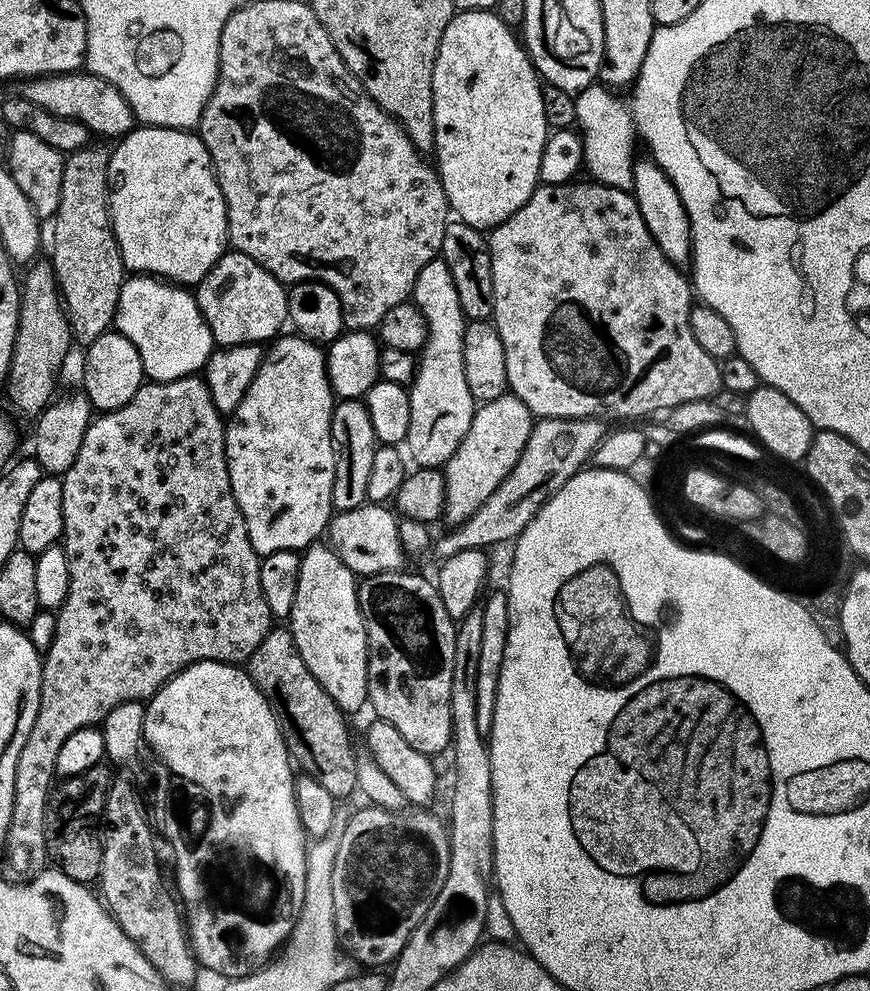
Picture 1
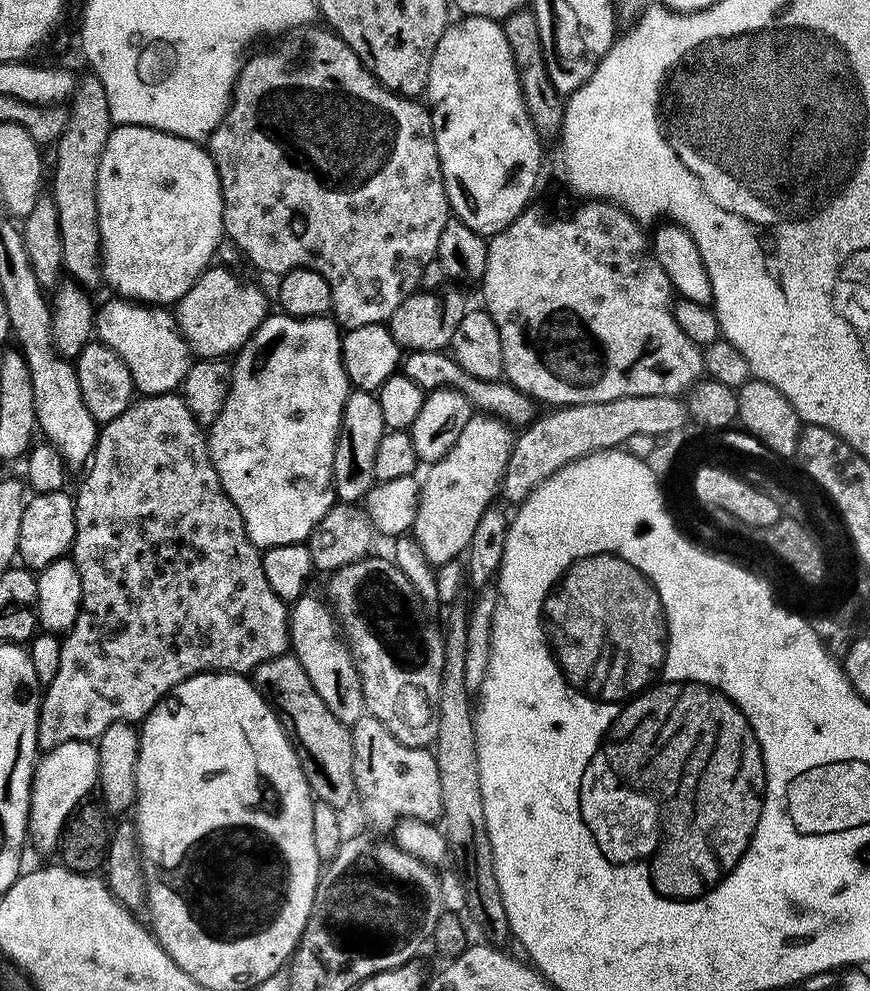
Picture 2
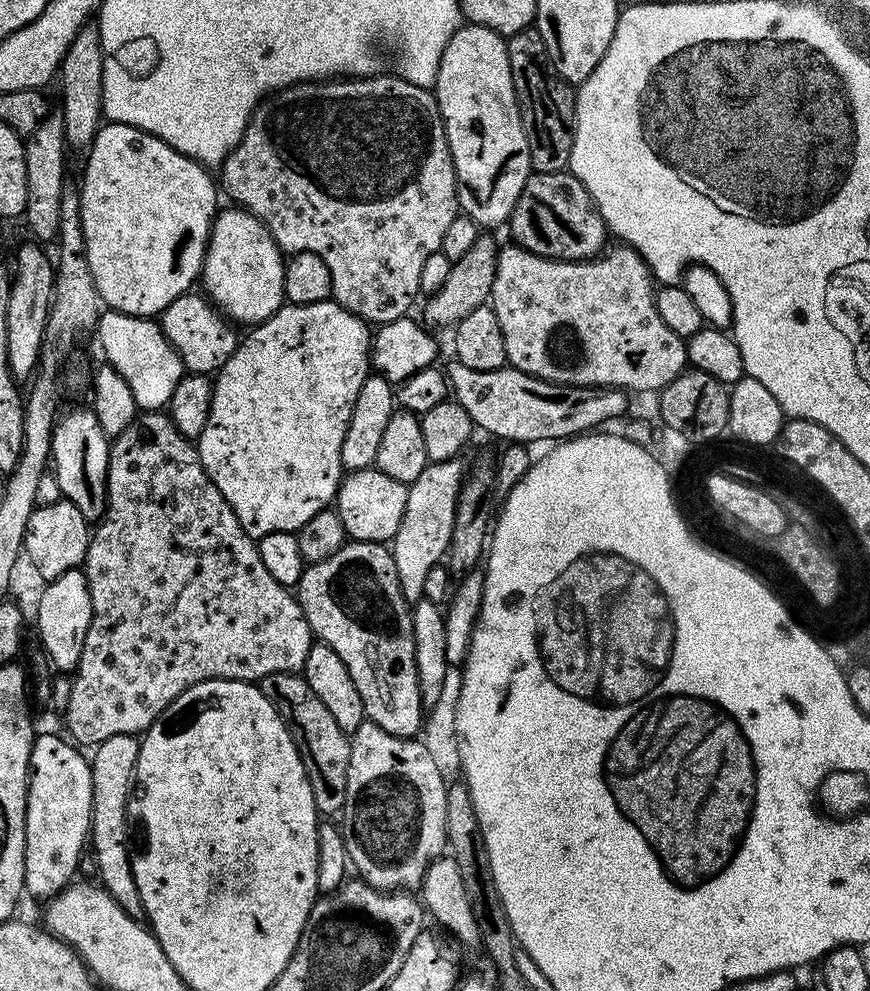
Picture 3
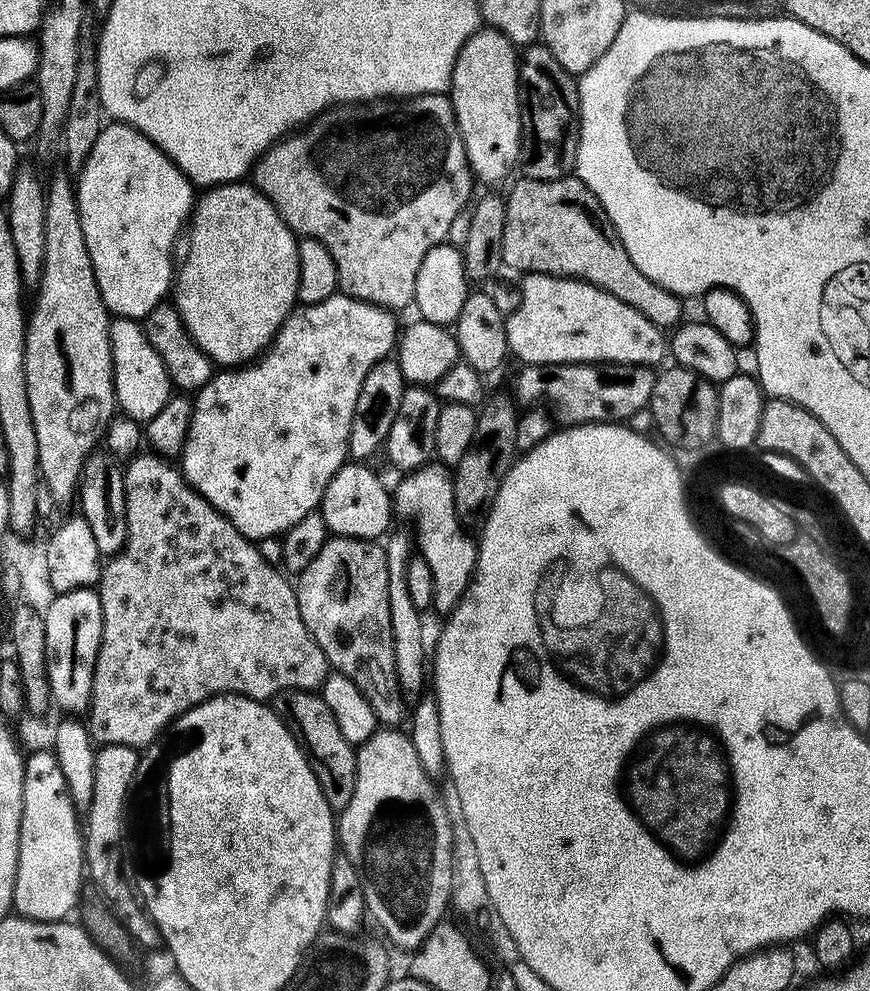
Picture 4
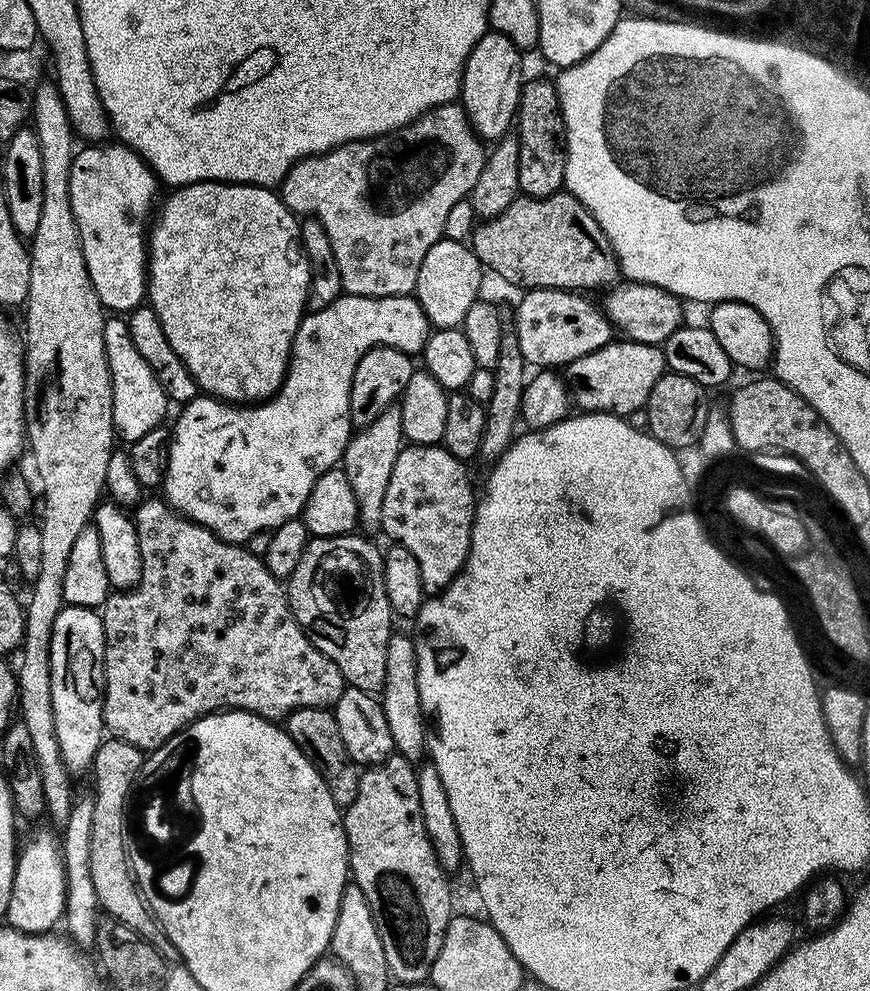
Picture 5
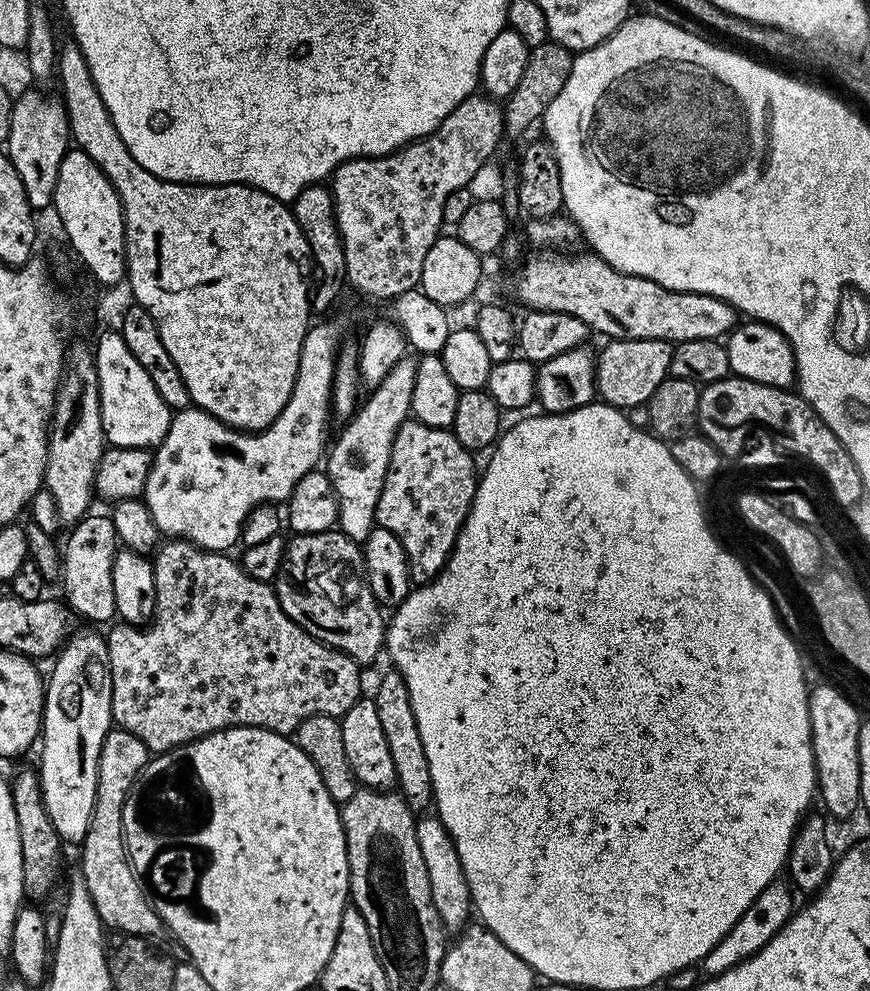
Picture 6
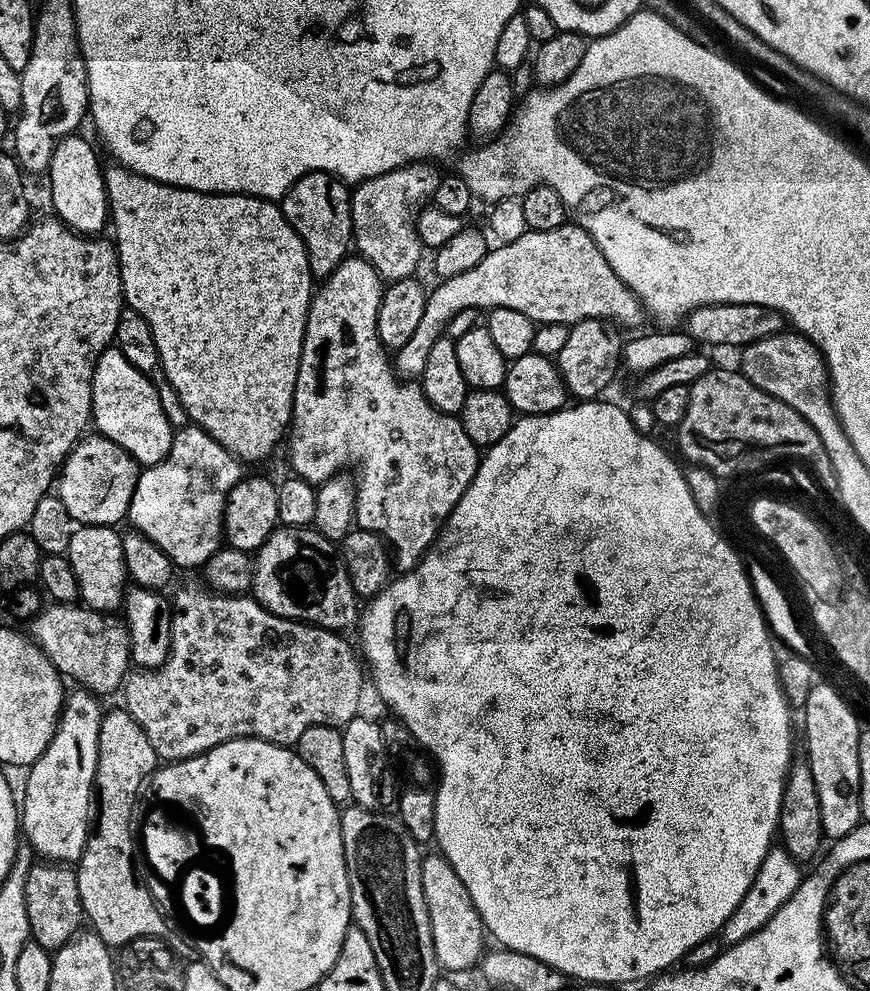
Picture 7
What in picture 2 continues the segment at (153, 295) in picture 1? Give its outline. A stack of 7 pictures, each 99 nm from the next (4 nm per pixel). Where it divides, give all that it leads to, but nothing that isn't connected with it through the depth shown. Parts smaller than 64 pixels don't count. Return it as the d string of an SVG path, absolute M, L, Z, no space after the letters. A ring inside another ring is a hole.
M111 298L104 305L95 309L95 335L99 343L110 346L126 362L136 384L137 393L146 396L157 396L163 392L179 389L184 383L184 376L190 365L190 349L180 327L176 325L176 317L167 307L149 306L143 302L133 302L123 298Z

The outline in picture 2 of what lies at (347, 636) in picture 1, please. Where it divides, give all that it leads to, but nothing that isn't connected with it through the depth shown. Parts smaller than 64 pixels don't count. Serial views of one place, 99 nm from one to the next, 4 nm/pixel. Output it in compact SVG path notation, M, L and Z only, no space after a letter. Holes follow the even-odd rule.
M305 594L291 605L290 648L298 662L302 662L306 675L310 677L310 683L314 690L318 690L322 702L326 702L326 707L334 713L334 718L351 726L366 714L360 675L335 612L327 599L320 597L319 600L312 595Z

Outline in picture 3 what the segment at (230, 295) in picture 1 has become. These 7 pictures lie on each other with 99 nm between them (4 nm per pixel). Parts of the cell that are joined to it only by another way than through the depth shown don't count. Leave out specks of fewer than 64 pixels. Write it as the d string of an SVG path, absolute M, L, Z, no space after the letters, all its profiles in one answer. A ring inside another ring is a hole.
M189 290L174 298L174 302L170 302L170 306L160 313L158 323L185 369L189 373L208 376L219 372L236 353L238 335L235 332L237 329L217 311L207 295L197 292Z

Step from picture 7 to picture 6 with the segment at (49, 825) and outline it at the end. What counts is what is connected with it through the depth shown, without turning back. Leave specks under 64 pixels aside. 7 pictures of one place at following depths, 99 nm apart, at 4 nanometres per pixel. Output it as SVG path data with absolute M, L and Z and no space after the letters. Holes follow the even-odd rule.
M80 632L69 635L66 643L59 649L55 657L56 665L52 668L52 677L49 675L46 680L46 691L44 694L44 723L42 725L42 735L38 740L38 749L40 748L40 766L38 773L41 788L41 800L44 803L46 814L49 815L50 822L53 823L54 830L60 835L61 841L69 844L79 845L87 836L91 828L92 819L95 814L96 787L98 786L98 766L99 755L102 754L104 739L108 737L114 725L112 722L112 675L106 663L108 659L108 645L103 635L99 636L96 632Z

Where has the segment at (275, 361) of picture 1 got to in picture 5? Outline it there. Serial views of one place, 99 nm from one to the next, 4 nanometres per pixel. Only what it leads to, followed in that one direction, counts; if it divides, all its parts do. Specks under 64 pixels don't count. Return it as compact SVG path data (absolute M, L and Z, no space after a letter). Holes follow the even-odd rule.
M341 294L334 303L326 306L326 310L308 312L301 320L300 329L297 330L292 343L292 358L288 361L288 372L284 376L282 386L271 400L241 407L241 405L214 396L197 394L189 404L185 404L179 409L180 417L177 418L176 425L171 425L170 428L166 467L162 477L163 499L175 512L185 516L188 520L206 526L215 536L222 538L227 544L247 545L251 536L256 536L259 532L266 531L265 533L267 533L269 530L281 528L287 520L297 519L303 513L306 502L310 498L310 490L314 490L314 482L318 482L318 478L323 472L329 472L331 468L337 467L343 461L346 446L354 435L352 417L350 416L350 386L354 378L354 366L358 366L358 358L362 358L362 354L366 354L366 350L381 346L396 348L399 352L420 354L424 351L424 344L427 342L429 335L430 325L428 319L420 303L416 301L415 295L350 296Z

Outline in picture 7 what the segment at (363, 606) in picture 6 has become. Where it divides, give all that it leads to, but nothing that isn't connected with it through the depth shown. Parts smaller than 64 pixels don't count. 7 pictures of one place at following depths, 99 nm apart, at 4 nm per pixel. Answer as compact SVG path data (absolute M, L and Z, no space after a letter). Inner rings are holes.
M278 526L272 531L270 538L266 538L263 546L257 548L254 553L250 592L263 608L287 620L299 620L302 624L315 624L317 628L328 628L332 632L339 633L343 633L344 628L355 629L358 624L358 608L356 612L358 589L352 584L337 545L311 526L303 528Z

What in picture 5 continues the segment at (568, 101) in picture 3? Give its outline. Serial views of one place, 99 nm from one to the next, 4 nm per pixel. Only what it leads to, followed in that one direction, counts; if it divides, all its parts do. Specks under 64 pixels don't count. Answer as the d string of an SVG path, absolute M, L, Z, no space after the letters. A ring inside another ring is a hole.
M532 80L520 89L520 107L514 121L515 135L520 138L518 150L518 186L521 193L534 198L546 198L564 188L564 175L568 154L564 143L564 119L560 109L560 95L556 93L555 83L549 80Z

